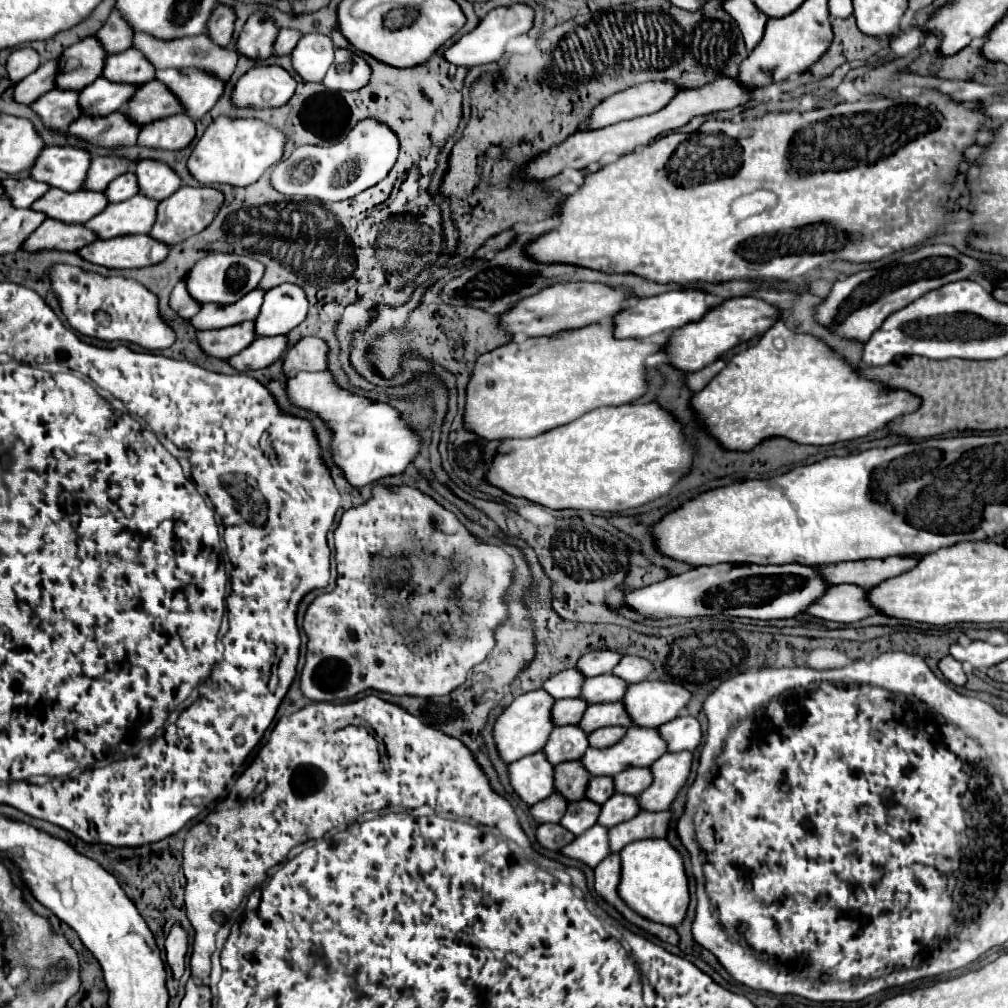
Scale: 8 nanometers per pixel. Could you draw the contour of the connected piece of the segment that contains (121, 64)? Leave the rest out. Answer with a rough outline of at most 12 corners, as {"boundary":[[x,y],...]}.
{"boundary":[[138,48],[106,58],[102,76],[112,82],[146,84],[156,68]]}

